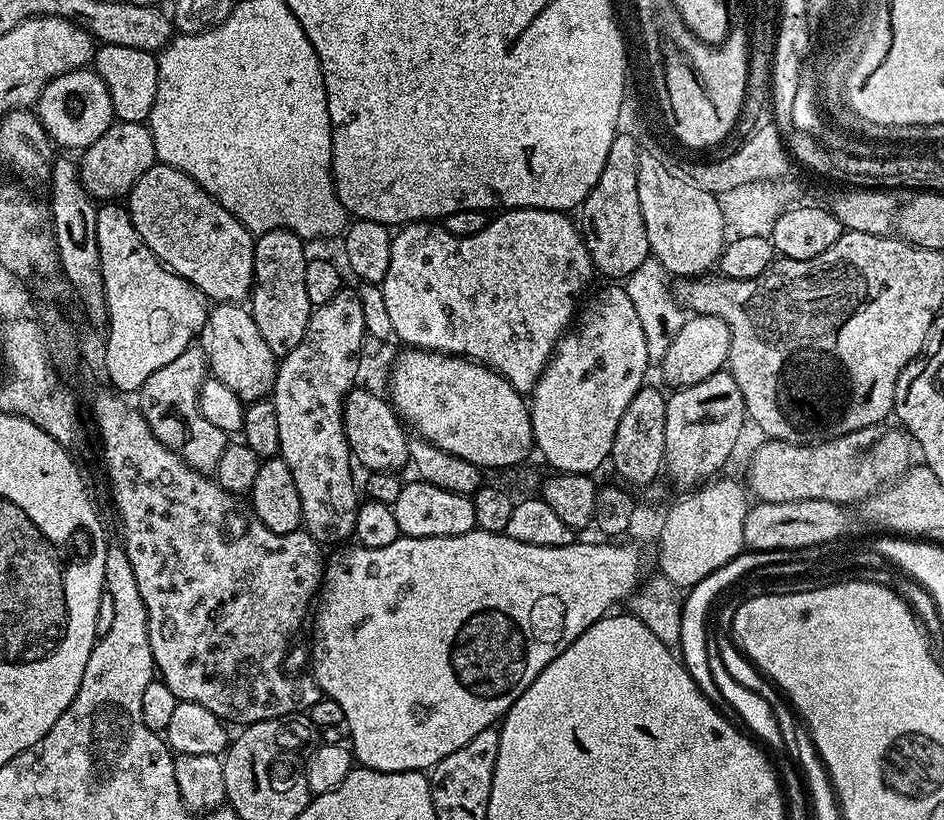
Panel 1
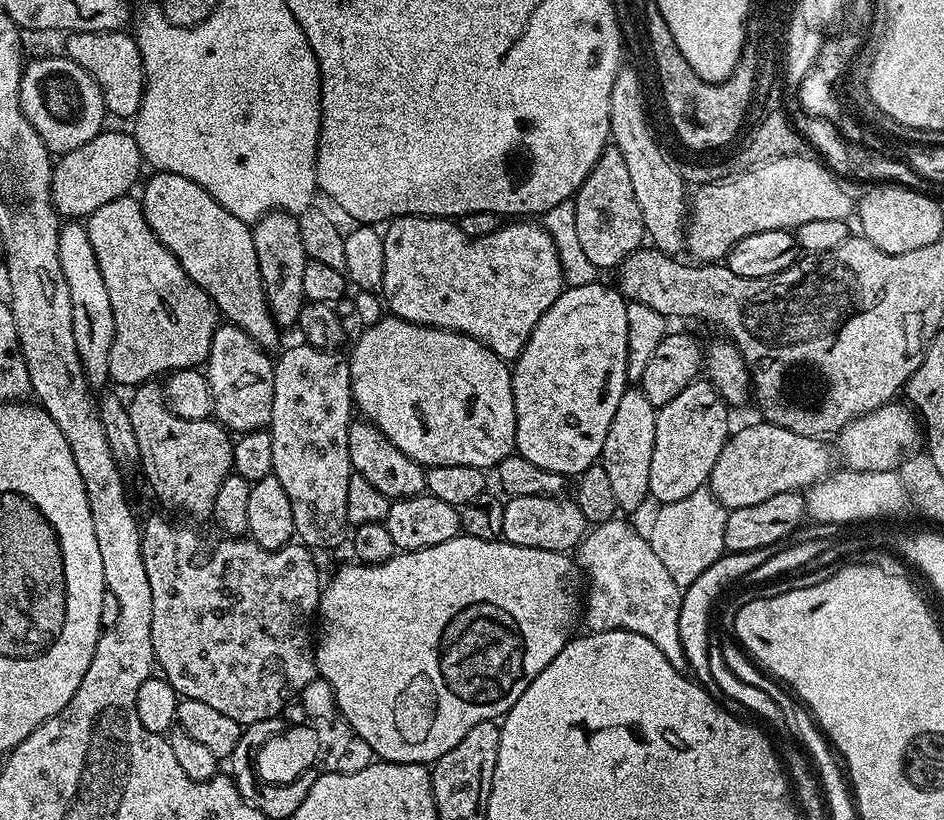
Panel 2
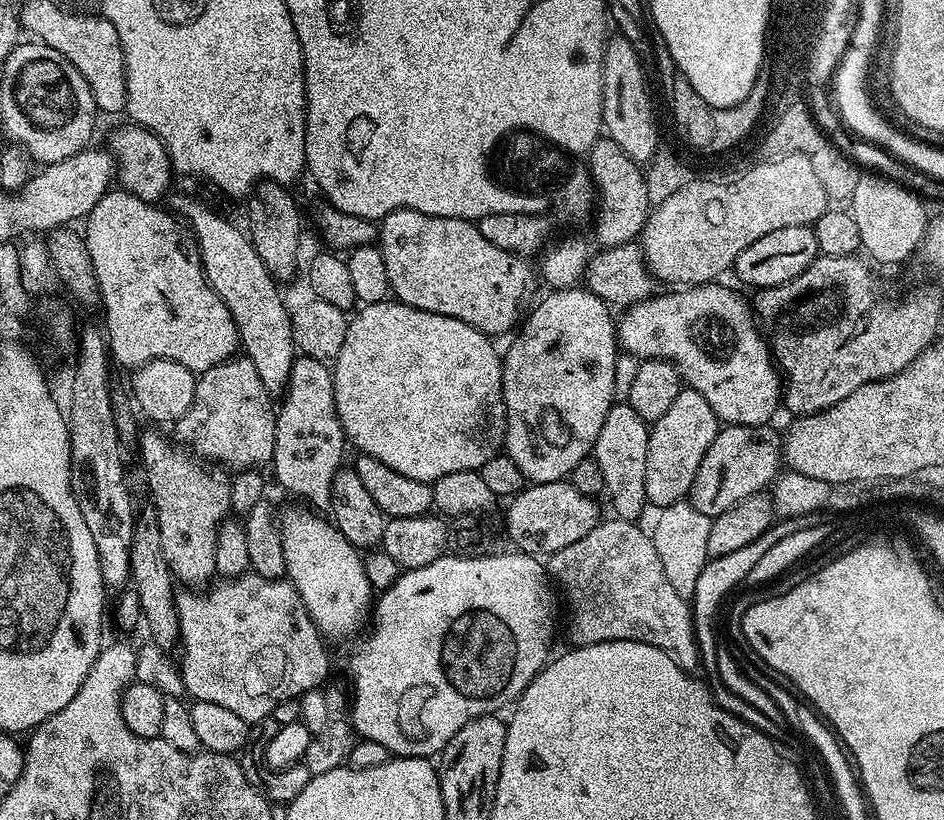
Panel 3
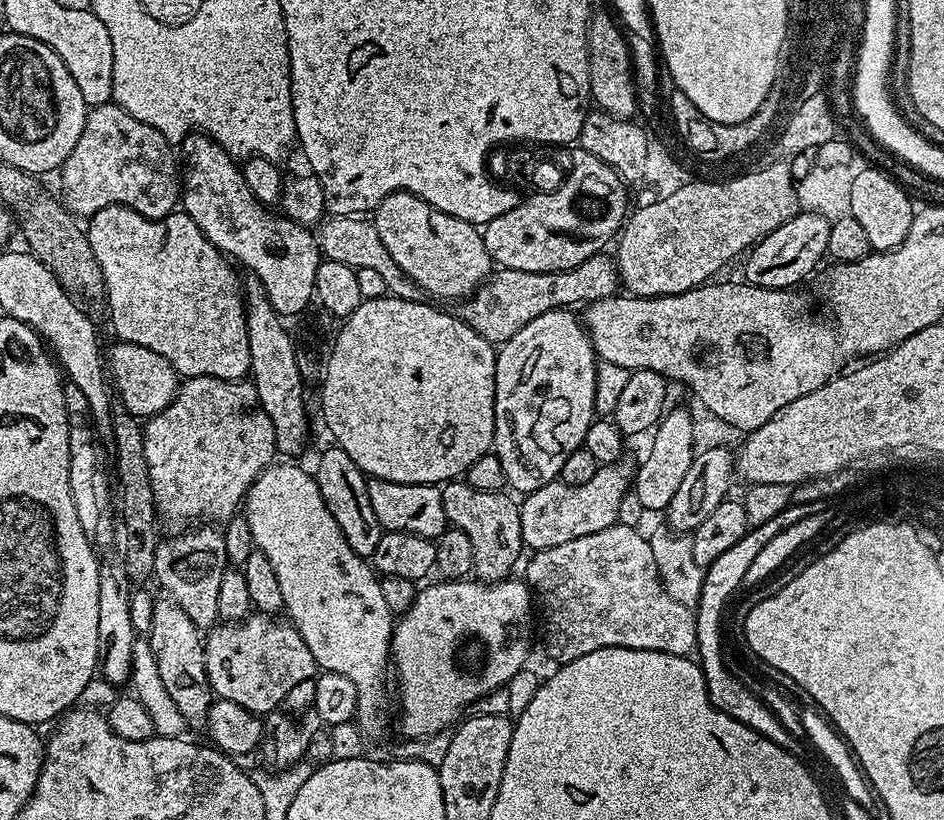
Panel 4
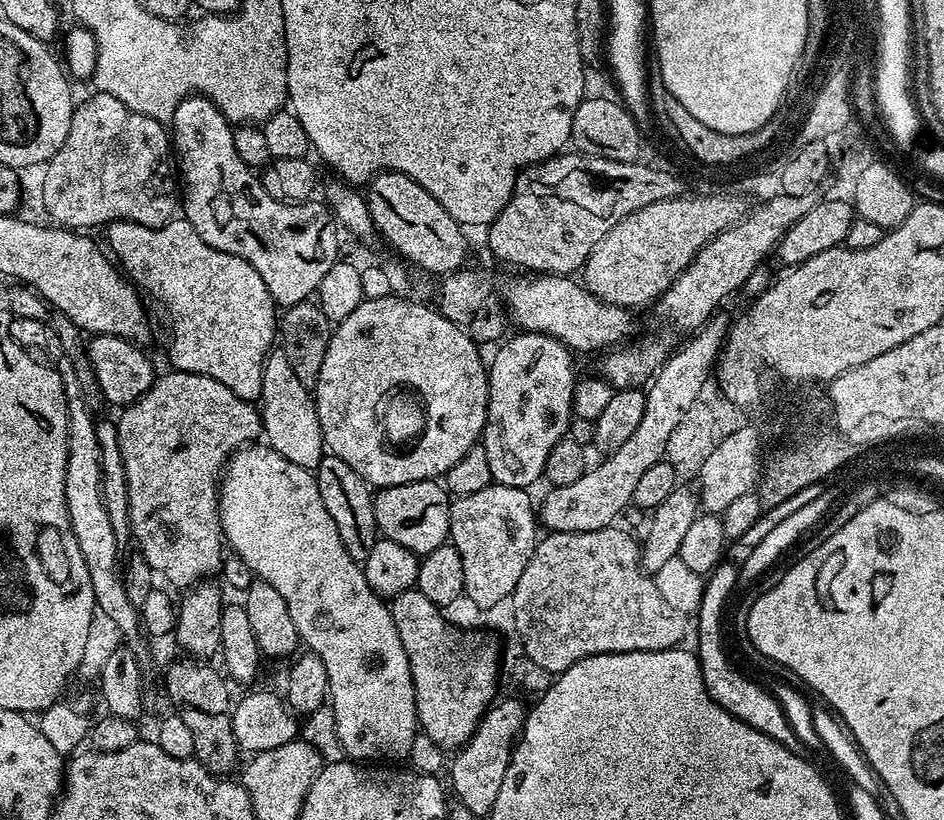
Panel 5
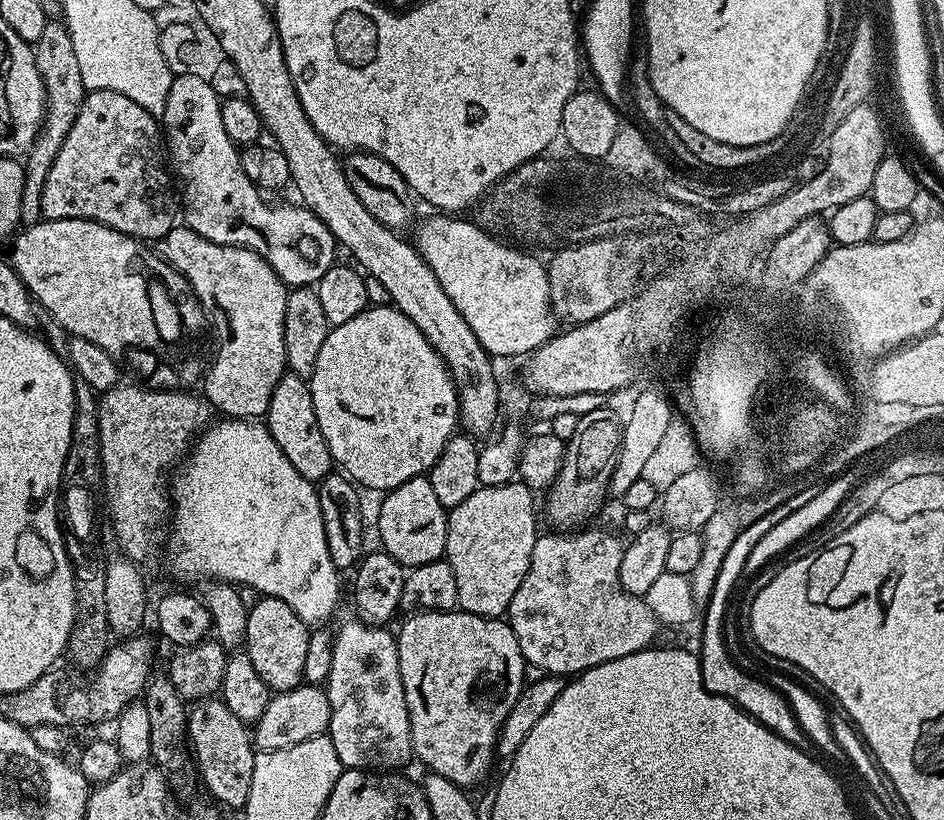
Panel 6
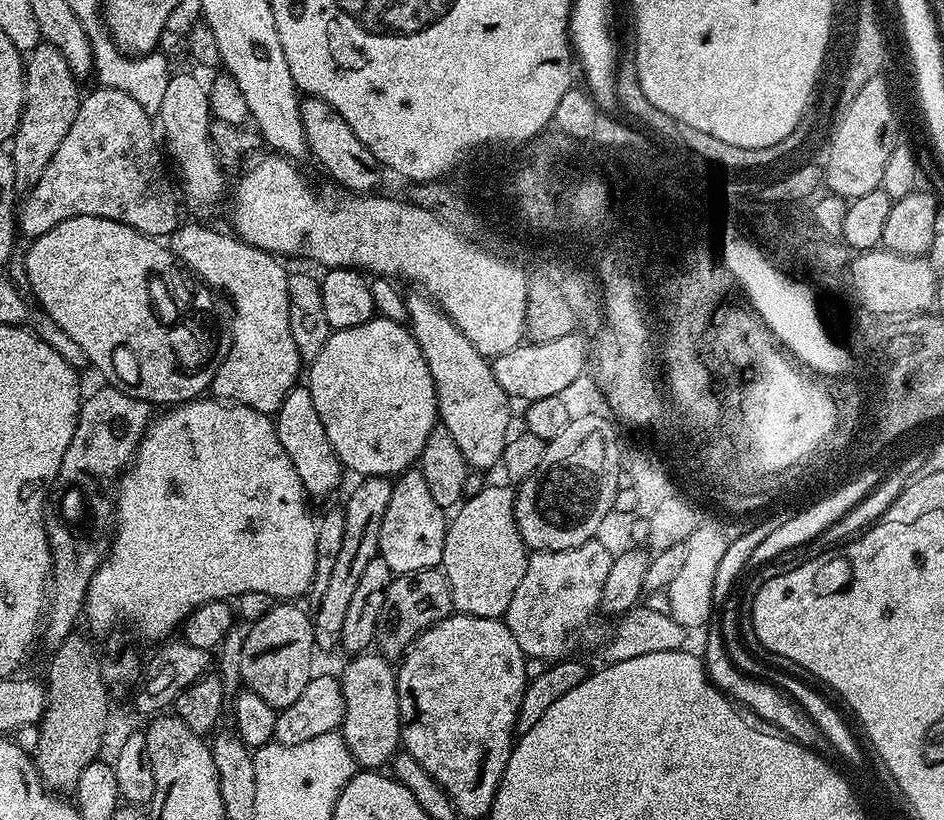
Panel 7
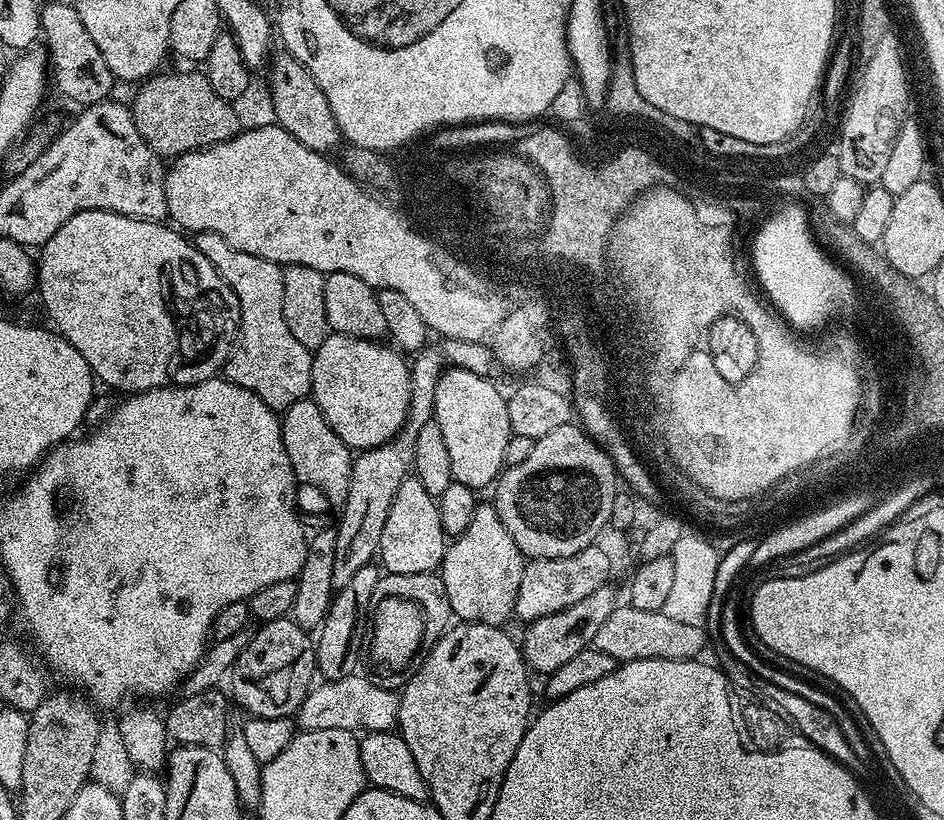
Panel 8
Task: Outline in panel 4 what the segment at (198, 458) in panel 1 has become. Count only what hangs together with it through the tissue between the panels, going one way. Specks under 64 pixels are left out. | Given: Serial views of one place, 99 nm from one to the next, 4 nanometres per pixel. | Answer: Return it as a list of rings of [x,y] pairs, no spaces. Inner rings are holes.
[[[192,526],[181,536],[172,536],[169,540],[161,539],[154,554],[154,580],[165,588],[163,590],[186,612],[200,630],[208,630],[220,620],[218,614],[218,589],[222,587],[222,574],[229,567],[226,542],[223,531],[216,526]]]

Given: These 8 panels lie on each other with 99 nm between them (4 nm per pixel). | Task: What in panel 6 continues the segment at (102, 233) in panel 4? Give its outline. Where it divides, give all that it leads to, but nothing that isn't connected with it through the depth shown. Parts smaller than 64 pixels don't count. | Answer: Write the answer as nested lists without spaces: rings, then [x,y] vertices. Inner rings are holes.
[[[177,226],[168,231],[162,241],[162,247],[164,259],[188,280],[192,293],[205,309],[210,310],[211,315],[213,312],[224,323],[220,328],[220,345],[216,348],[216,357],[213,358],[208,372],[206,368],[202,376],[203,395],[225,417],[238,420],[267,417],[270,394],[274,394],[274,386],[278,386],[288,367],[284,319],[290,288],[280,280],[266,258],[259,256],[254,250],[208,241],[185,226]]]

